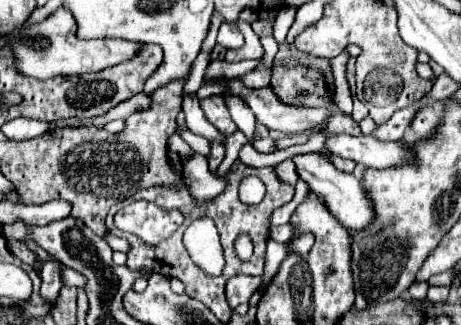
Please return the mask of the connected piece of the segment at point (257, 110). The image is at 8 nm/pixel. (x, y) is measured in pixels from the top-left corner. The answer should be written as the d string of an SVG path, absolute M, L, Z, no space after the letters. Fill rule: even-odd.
M219 79L225 87L231 87L235 95L241 95L243 101L253 109L259 123L267 125L269 129L277 129L283 133L301 133L315 127L321 127L331 115L327 109L315 107L297 107L287 105L277 99L271 87L263 89L247 89L237 83L237 79Z

